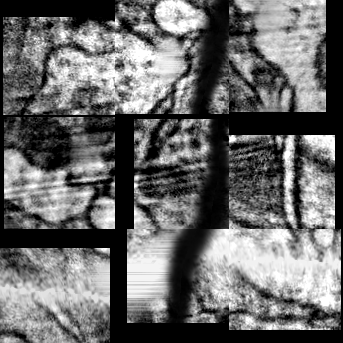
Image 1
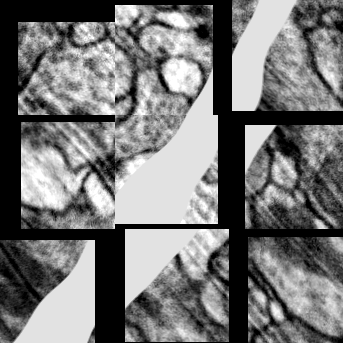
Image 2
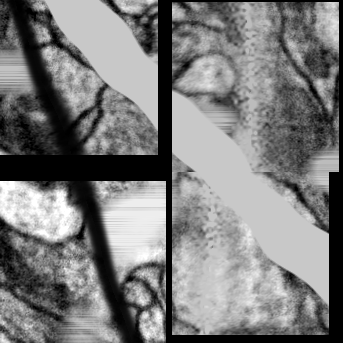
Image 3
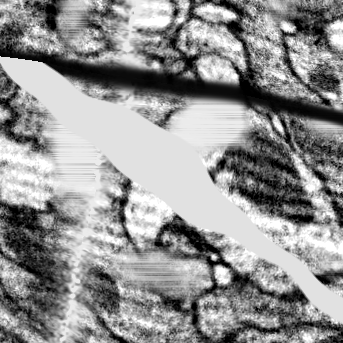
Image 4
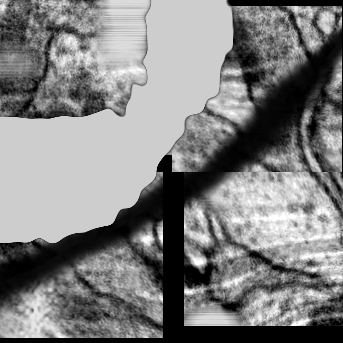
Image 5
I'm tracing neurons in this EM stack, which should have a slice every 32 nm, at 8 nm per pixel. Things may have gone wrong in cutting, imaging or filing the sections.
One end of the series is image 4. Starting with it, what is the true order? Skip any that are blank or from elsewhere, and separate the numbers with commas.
4, 2, 3, 1, 5

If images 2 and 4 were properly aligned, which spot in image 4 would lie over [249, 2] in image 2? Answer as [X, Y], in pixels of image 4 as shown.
[259, 16]

